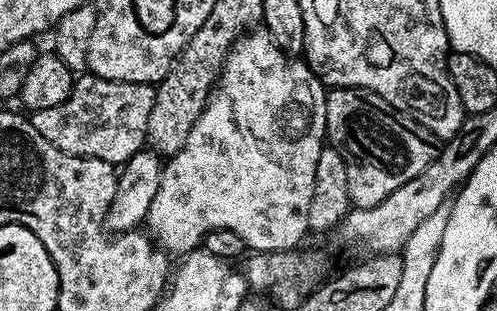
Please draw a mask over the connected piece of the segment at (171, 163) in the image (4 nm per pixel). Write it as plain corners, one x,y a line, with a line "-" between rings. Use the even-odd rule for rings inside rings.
253,29
240,36
232,46
232,52
224,63
224,72
220,75
220,81
208,101
207,109
200,114
198,121
194,123
194,129
190,131
190,137
186,145
176,155
171,156
164,163
162,181
158,187
158,193
154,195
154,201
150,201
150,213
146,220
146,231
149,236
165,251
173,256
183,257
189,251
195,251
203,244
204,238
212,231
233,231
242,237
245,248
257,251
291,251
299,248
304,235
309,234
308,218
310,217
310,201
314,197
314,173
318,169
318,157
326,146
326,101
328,91
320,78
312,72
311,67
303,58
287,55
286,52
274,41
267,29

